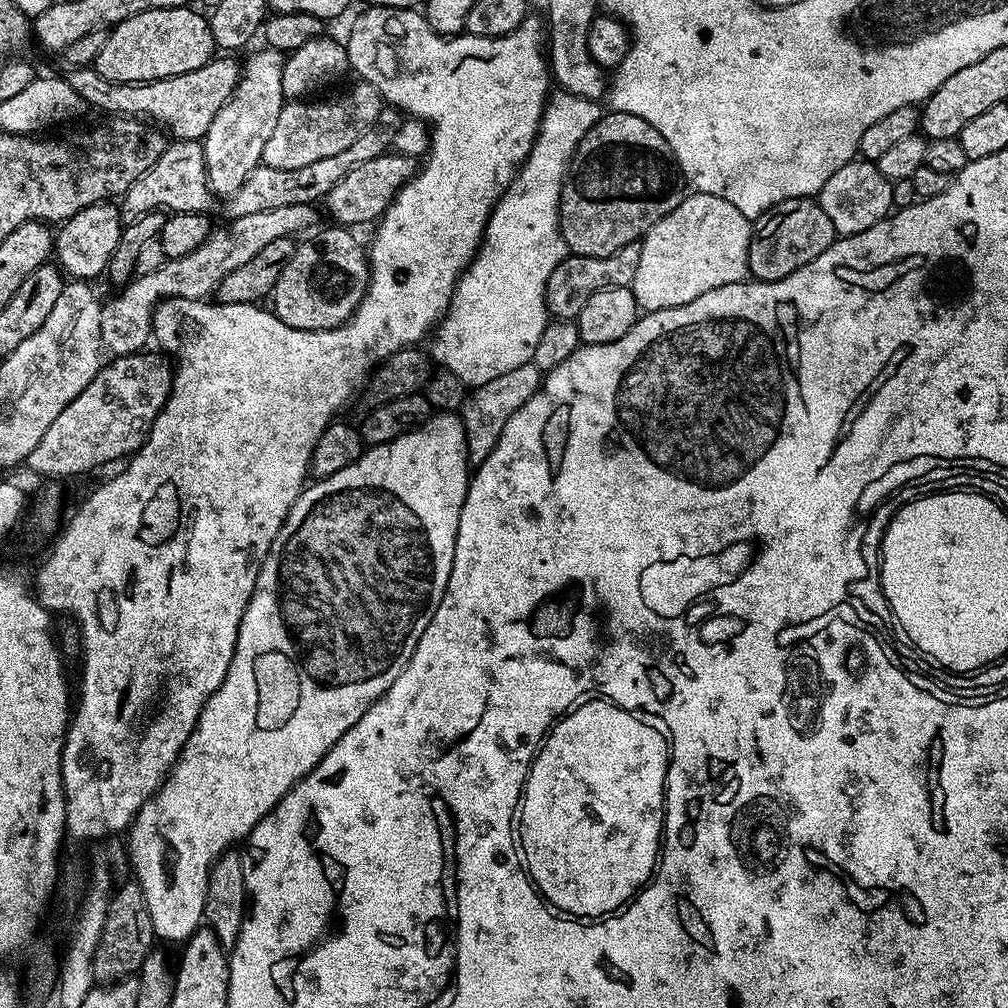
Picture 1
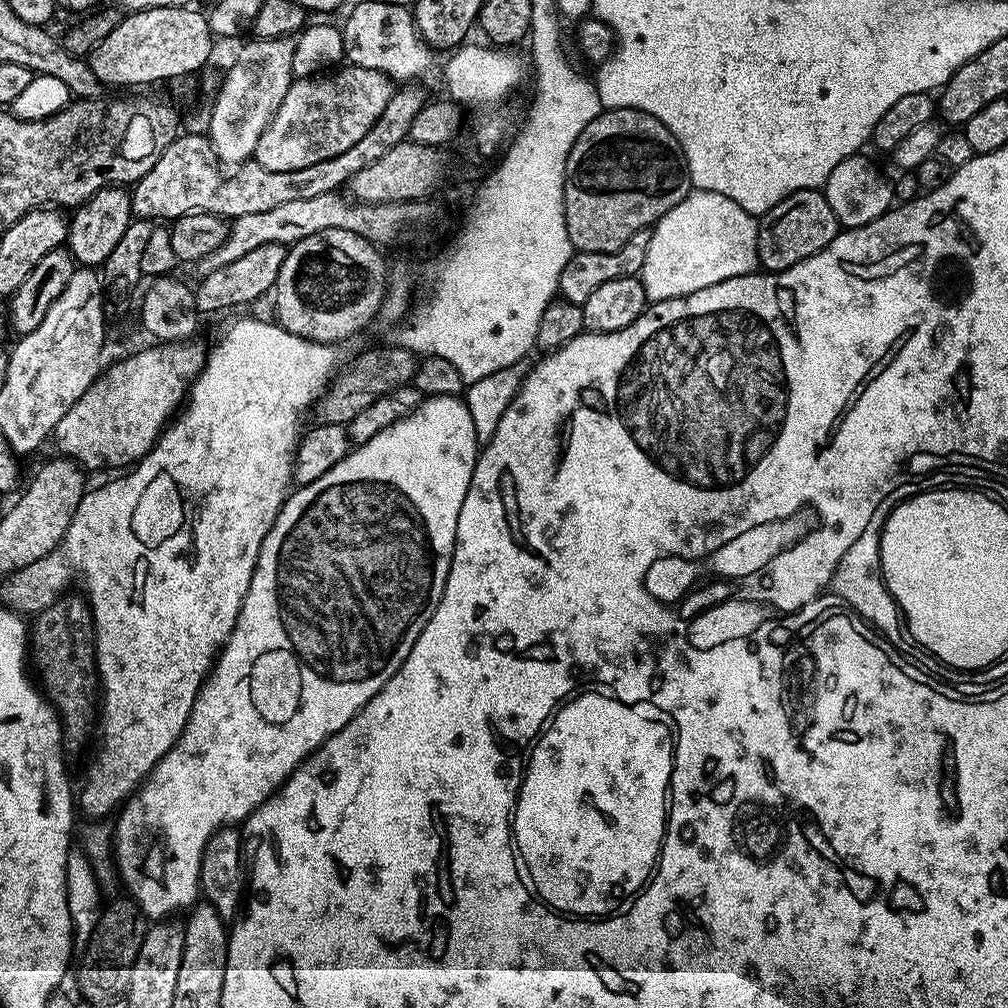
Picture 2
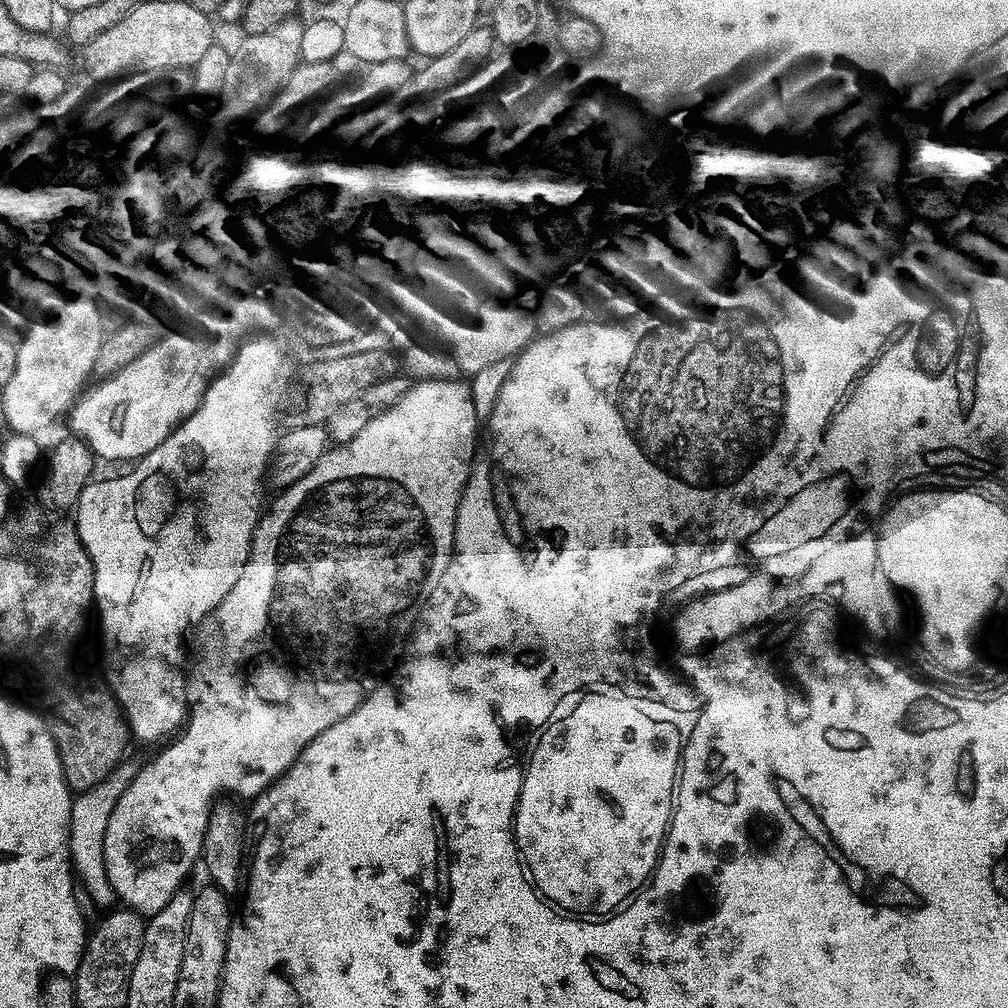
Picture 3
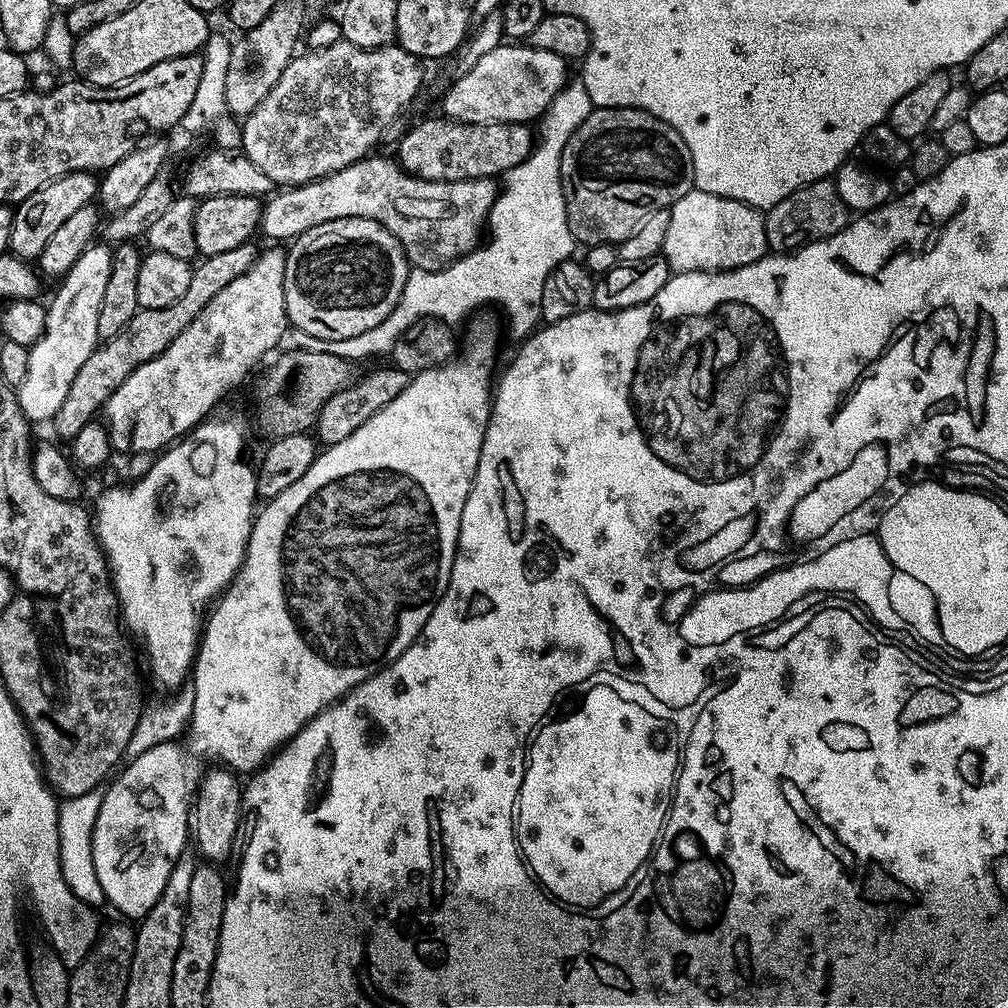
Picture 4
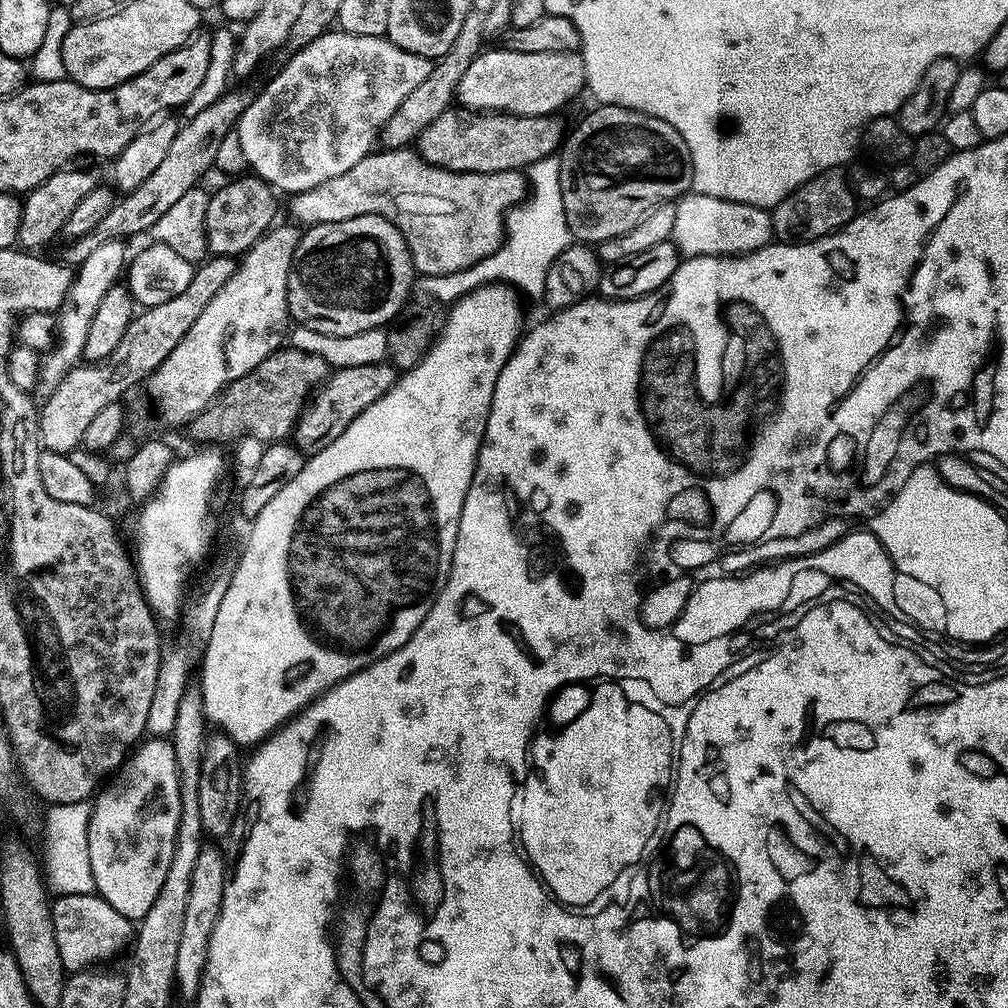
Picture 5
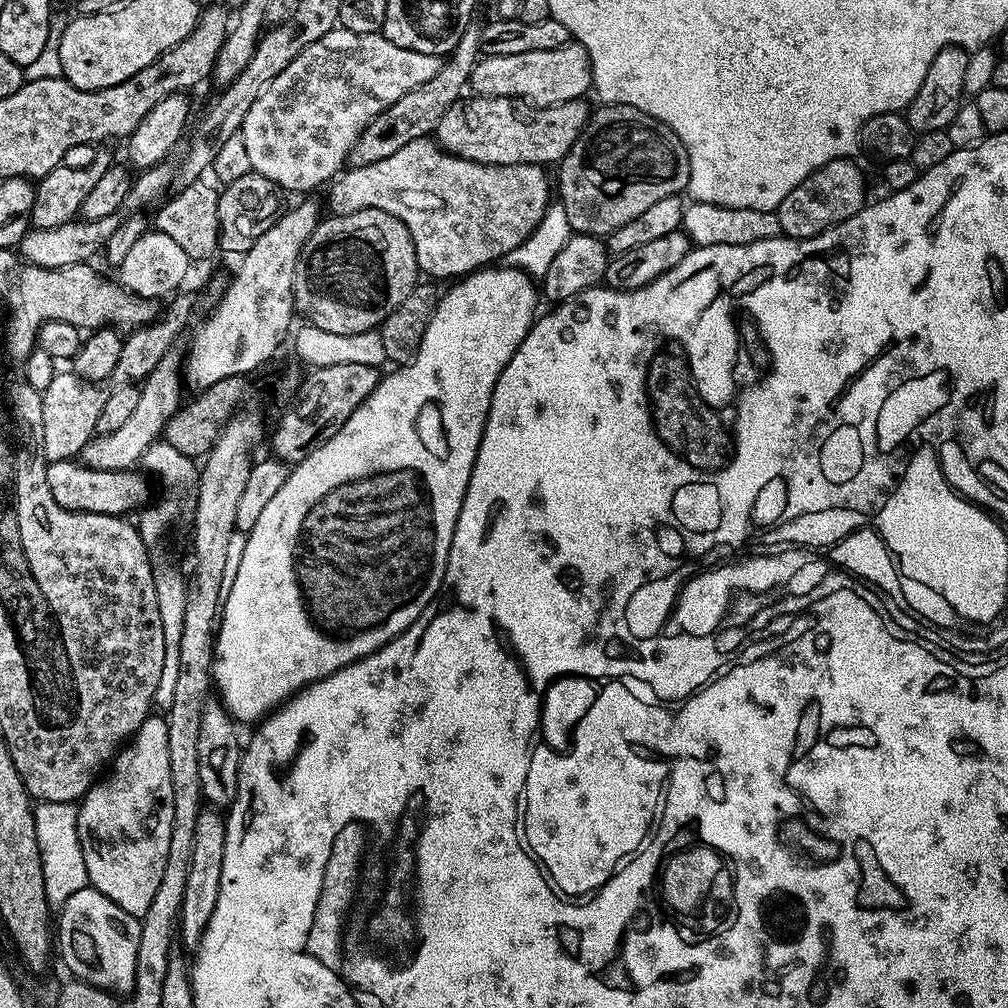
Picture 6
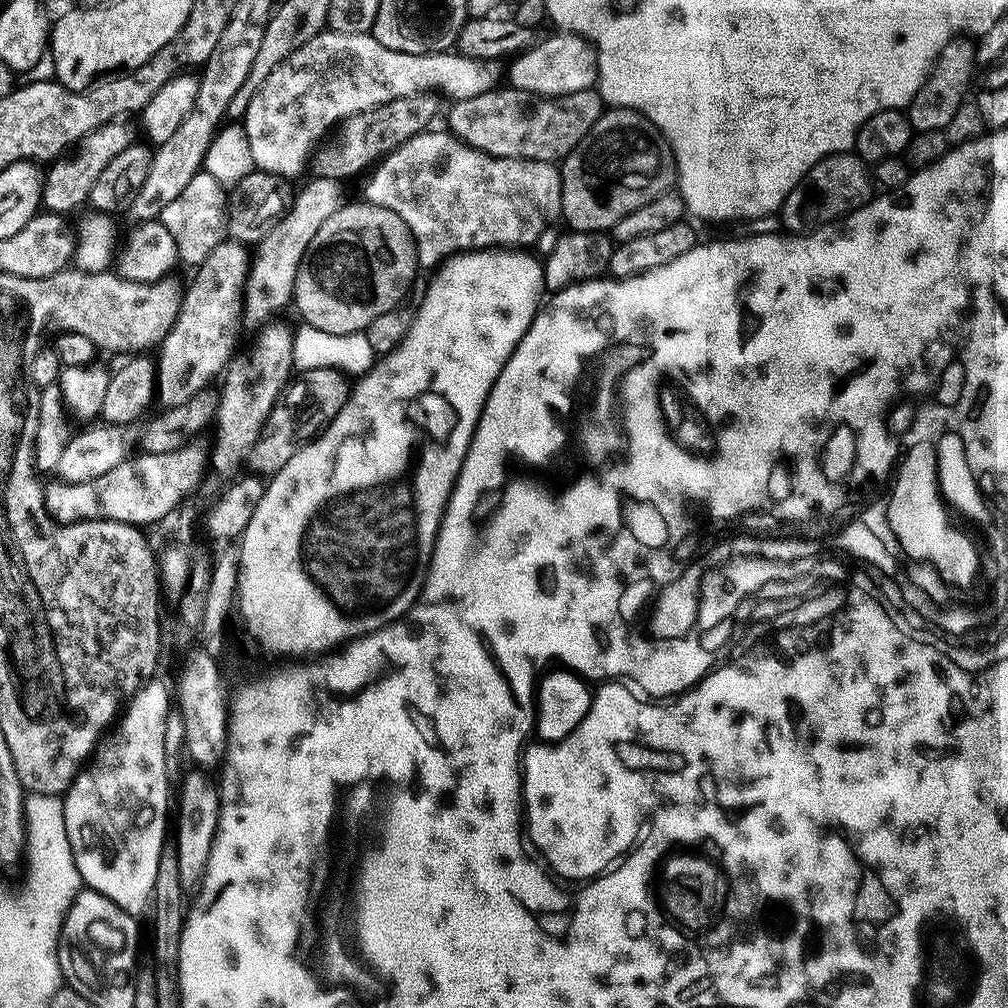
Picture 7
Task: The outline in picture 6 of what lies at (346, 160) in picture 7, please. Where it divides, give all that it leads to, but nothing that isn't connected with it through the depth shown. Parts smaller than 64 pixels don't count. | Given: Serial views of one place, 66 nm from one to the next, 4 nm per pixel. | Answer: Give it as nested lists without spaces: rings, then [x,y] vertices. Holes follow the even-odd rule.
[[[473,22],[462,34],[458,46],[445,59],[442,70],[430,78],[430,82],[422,82],[410,94],[402,94],[398,102],[394,102],[382,114],[375,116],[372,121],[358,133],[354,146],[350,150],[347,163],[353,168],[370,166],[374,162],[382,162],[382,158],[390,158],[402,146],[410,146],[410,142],[431,137],[436,131],[438,122],[450,106],[461,99],[460,92],[471,81],[472,69],[475,68],[480,51],[480,30],[481,25]]]

